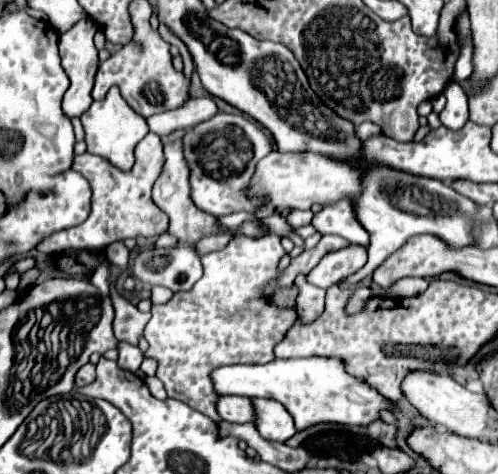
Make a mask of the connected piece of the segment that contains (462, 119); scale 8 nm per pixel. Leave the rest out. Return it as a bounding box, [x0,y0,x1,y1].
[440,83,468,129]

